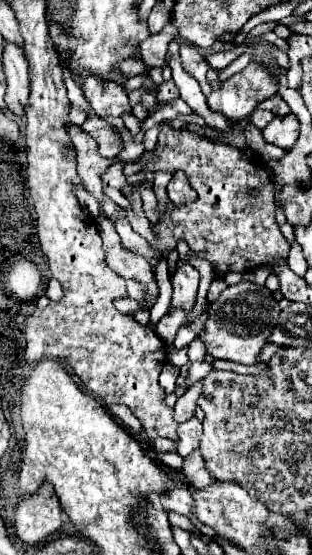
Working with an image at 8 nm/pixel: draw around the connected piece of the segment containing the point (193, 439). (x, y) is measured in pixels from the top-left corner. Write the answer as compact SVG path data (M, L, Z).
M192 417L184 423L178 425L178 455L186 457L190 455L194 449L198 449L202 439L202 423Z

